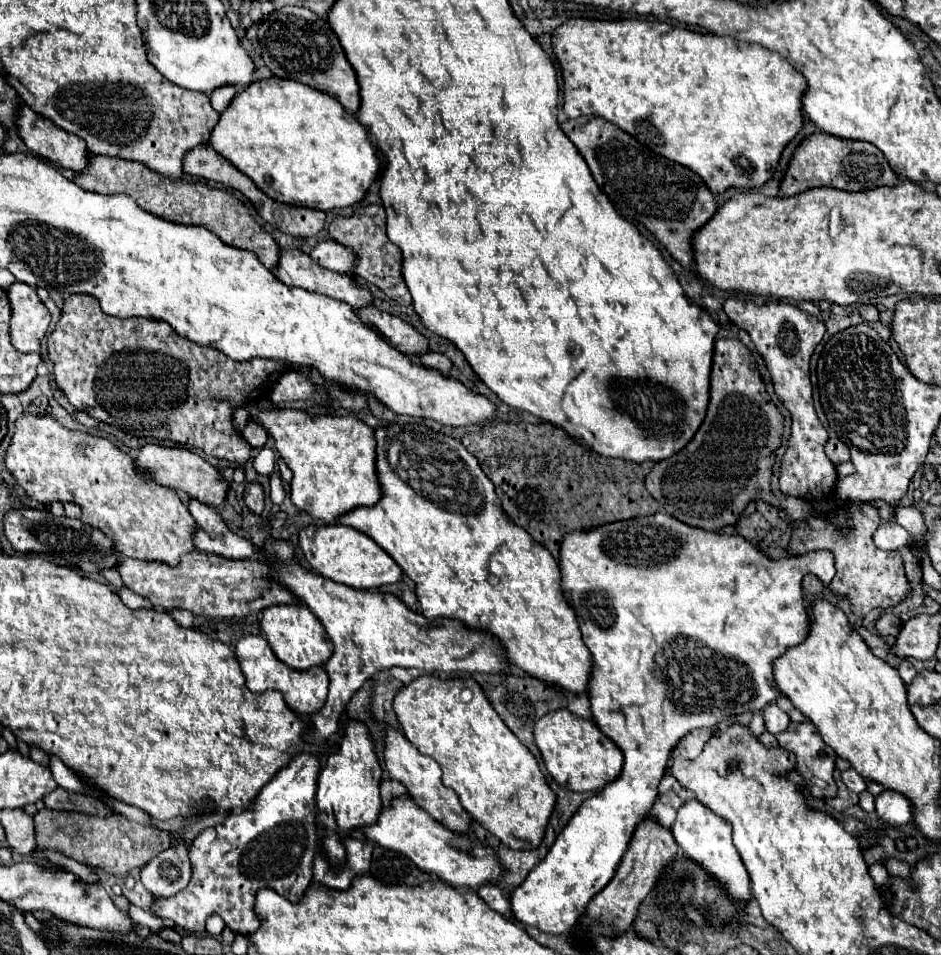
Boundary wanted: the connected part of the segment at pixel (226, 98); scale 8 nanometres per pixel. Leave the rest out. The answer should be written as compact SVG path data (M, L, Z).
M227 84L223 88L215 88L211 92L211 104L213 104L213 108L217 112L223 112L227 108L227 104L233 100L235 94L237 94L237 86L233 86L233 84Z

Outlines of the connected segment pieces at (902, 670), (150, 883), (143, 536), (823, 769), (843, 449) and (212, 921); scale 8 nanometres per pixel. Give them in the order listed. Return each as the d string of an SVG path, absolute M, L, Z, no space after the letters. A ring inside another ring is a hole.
M903 660L901 666L899 666L899 676L901 676L901 680L903 680L905 684L911 684L911 680L915 678L915 674L917 674L917 670L913 668L913 664L911 664L909 660Z
M167 848L141 870L143 886L155 898L169 898L183 890L191 880L191 862L185 848Z
M23 414L17 418L17 430L5 454L5 466L29 498L37 502L59 500L79 504L83 512L83 524L99 528L107 538L113 540L115 550L123 556L139 560L161 560L175 566L183 552L193 550L191 530L195 522L187 506L179 500L177 492L147 478L147 472L139 472L129 454L121 452L113 442L105 438L97 438L87 432L67 430L55 420L55 416Z
M807 720L807 722L791 722L787 726L785 732L777 734L777 740L779 740L779 746L785 748L787 752L795 754L797 756L797 772L803 774L805 782L807 782L807 792L815 798L829 798L829 796L835 796L835 782L833 782L833 770L835 770L835 758L837 754L821 740L821 736L817 734L815 726Z
M829 438L827 444L825 444L825 452L827 456L831 458L831 462L837 466L837 464L843 464L843 462L851 462L851 456L849 456L849 448L839 440L839 438Z
M213 914L213 916L207 918L207 934L211 934L211 936L217 938L223 928L225 928L225 922L217 914Z

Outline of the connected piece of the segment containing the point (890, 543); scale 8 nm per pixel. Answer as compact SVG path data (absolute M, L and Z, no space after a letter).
M895 522L879 526L877 532L873 534L873 540L875 540L875 546L881 550L899 550L903 546L911 546L909 532Z

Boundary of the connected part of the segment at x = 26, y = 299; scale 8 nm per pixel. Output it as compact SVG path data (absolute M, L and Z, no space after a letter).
M13 282L7 290L11 302L11 342L19 352L39 352L41 338L51 322L35 290L27 284Z

